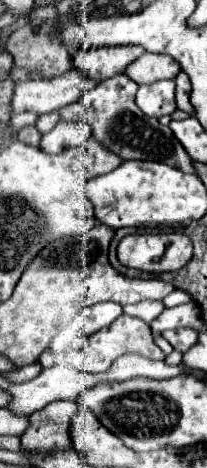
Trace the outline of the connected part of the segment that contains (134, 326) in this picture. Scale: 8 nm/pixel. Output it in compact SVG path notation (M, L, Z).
M118 316L110 326L94 332L90 336L90 344L86 348L86 356L84 356L84 366L80 366L80 370L86 370L86 372L104 372L110 368L110 364L118 358L118 356L124 356L128 352L136 352L140 356L146 356L150 360L164 360L164 352L154 344L154 336L152 336L152 330L146 322L134 318L134 316Z

